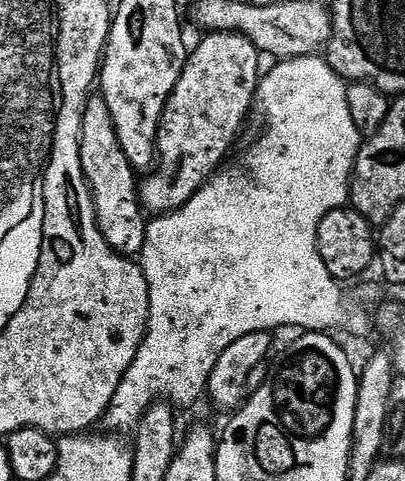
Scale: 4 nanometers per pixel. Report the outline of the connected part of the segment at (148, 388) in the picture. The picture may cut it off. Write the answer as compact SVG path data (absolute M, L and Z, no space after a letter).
M308 57L303 59L285 60L276 62L267 76L260 78L254 102L257 104L257 115L263 118L263 136L243 155L243 160L236 167L220 170L211 176L207 186L193 196L193 198L180 207L178 211L159 217L156 223L146 224L147 236L143 239L143 254L141 266L145 281L148 283L149 309L147 334L135 355L134 361L129 365L125 377L121 381L123 391L119 392L119 399L131 399L135 407L131 411L144 411L143 403L150 407L156 406L160 401L166 401L172 408L191 407L200 398L204 398L207 382L213 373L213 365L225 349L243 337L262 335L279 331L282 327L296 327L299 333L331 333L334 327L343 327L347 323L347 311L343 308L343 295L339 292L340 284L331 278L323 262L319 259L319 246L317 245L317 229L321 221L329 213L340 210L348 202L349 188L355 169L356 144L347 143L347 131L339 124L337 116L331 112L331 103L327 100L327 91L323 88L323 79L329 75L328 68L319 59Z

